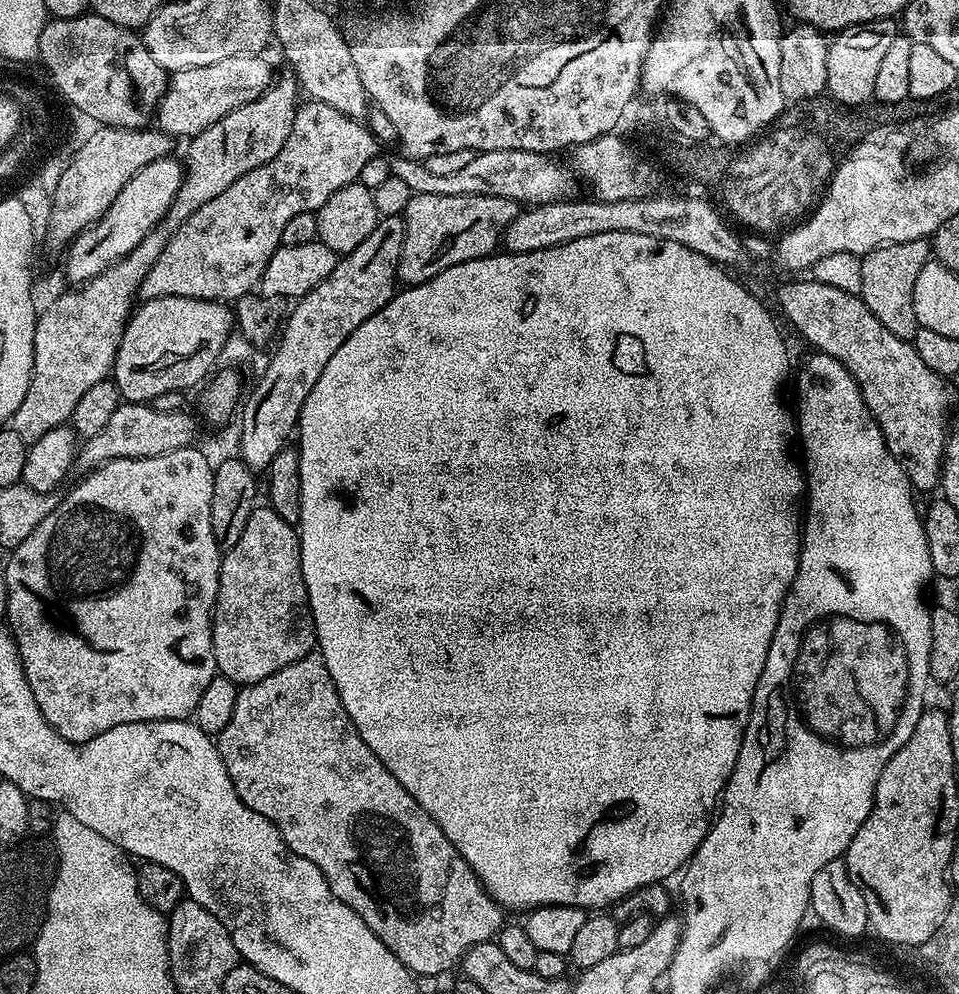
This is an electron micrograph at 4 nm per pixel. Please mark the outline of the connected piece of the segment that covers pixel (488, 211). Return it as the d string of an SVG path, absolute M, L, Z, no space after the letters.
M412 195L402 217L404 241L397 277L408 286L421 284L434 279L450 266L493 255L506 226L510 226L521 211L519 203L506 197Z

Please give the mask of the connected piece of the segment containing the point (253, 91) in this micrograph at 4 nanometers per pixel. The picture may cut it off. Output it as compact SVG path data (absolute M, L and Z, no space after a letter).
M247 52L246 54L234 54L234 58L221 58L210 66L194 66L190 70L171 73L168 88L164 91L164 97L156 108L155 123L160 131L168 132L174 138L191 138L197 136L202 130L214 126L214 122L221 120L226 114L238 110L238 106L246 106L254 102L272 87L274 75L272 68L264 61L260 54Z

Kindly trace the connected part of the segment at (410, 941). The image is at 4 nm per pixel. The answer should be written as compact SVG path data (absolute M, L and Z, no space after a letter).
M309 654L290 666L282 666L282 670L270 674L270 678L262 678L262 682L243 685L236 693L234 715L218 734L218 747L238 798L242 798L246 807L262 814L262 818L269 820L280 831L289 852L314 862L314 866L318 866L318 870L326 878L332 893L346 902L346 906L350 906L350 910L354 910L354 914L358 914L358 918L362 918L362 922L366 922L366 926L370 926L370 930L378 934L378 938L391 950L394 958L398 958L398 962L405 964L417 977L440 976L451 968L455 969L471 948L489 943L499 933L506 920L505 909L482 886L462 854L454 850L450 838L442 834L438 822L434 822L434 818L430 818L430 814L422 810L418 802L414 802L406 786L402 786L402 782L398 782L398 778L394 778L390 770L386 770L378 754L374 754L374 750L370 750L370 746L362 742L362 734L358 734L350 714L346 714L342 698L330 678L330 670L326 670L326 662L319 654Z

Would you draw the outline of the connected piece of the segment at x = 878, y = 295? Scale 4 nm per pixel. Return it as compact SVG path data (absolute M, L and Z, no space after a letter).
M927 239L911 240L901 244L884 244L880 248L875 248L873 252L867 253L862 259L862 286L859 297L890 330L890 334L898 334L898 338L915 341L916 315L914 314L914 282L918 279L918 273L922 271L922 266L926 266L930 259L930 244Z

